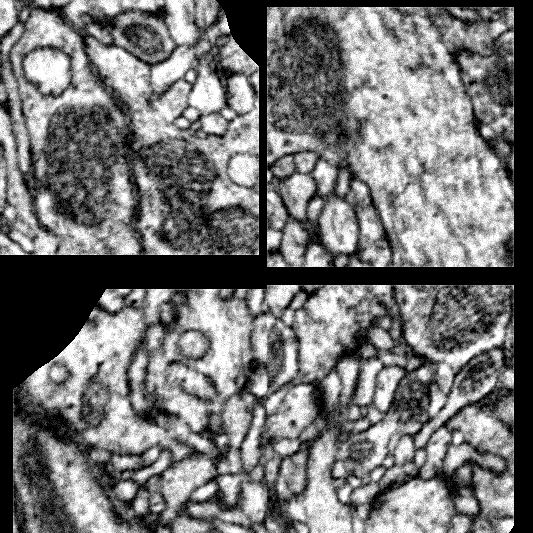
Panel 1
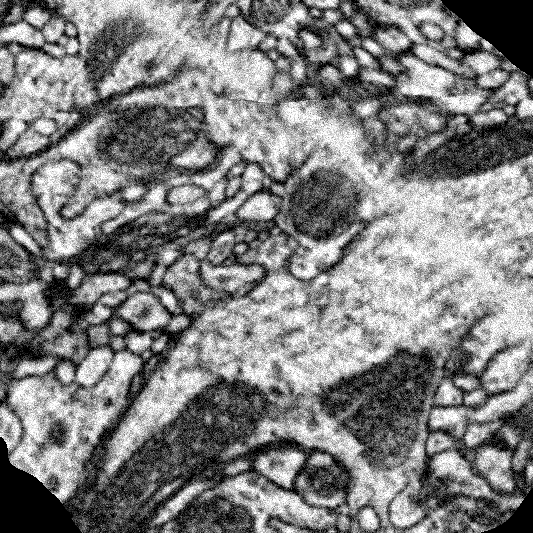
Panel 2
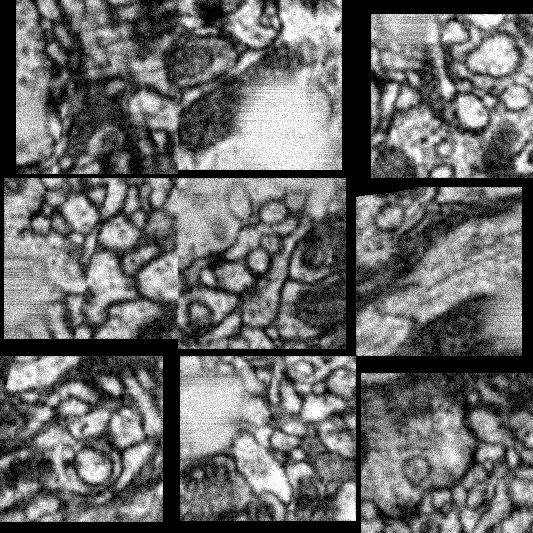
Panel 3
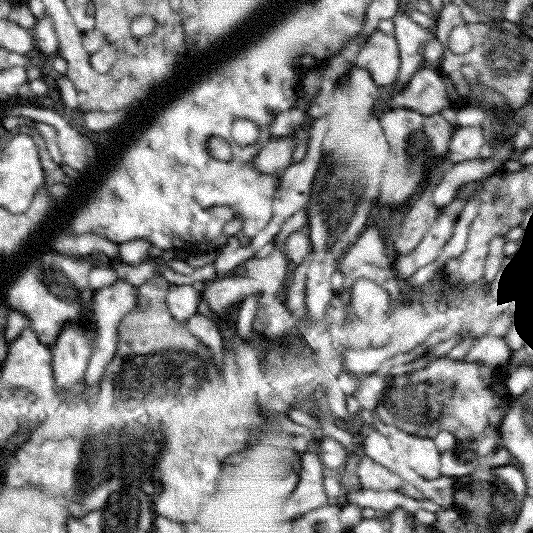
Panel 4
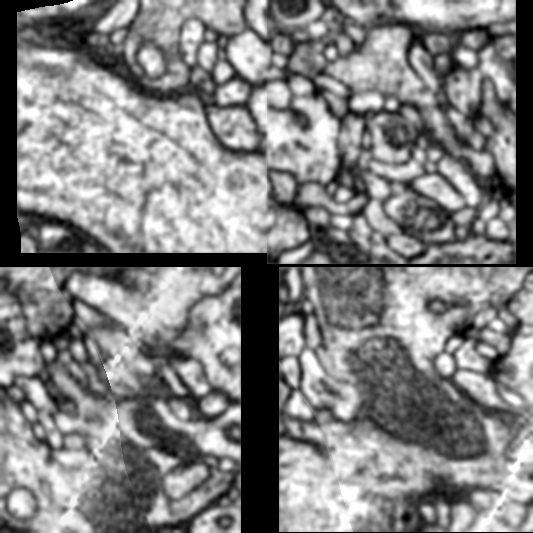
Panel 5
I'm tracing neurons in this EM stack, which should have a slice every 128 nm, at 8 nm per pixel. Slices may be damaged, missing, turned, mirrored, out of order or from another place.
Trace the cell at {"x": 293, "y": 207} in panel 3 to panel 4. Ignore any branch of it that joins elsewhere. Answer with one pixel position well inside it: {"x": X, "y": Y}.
{"x": 284, "y": 123}

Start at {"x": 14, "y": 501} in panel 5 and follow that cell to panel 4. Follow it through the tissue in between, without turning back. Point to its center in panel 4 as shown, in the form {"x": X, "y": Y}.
{"x": 370, "y": 301}

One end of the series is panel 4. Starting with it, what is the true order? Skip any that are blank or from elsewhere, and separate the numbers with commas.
4, 3, 5, 1, 2

